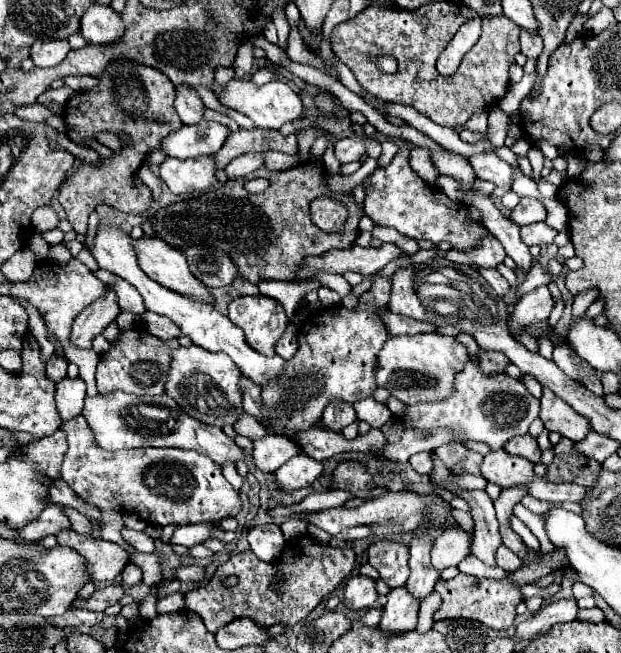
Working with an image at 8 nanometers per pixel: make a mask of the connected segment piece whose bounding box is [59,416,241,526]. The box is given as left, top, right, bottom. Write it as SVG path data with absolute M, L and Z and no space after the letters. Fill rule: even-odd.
M75 416L71 420L61 422L59 426L67 434L67 452L61 468L61 478L69 484L69 488L87 500L89 504L97 506L99 510L117 510L121 514L137 514L147 524L167 526L167 524L197 524L197 522L219 522L229 516L237 516L241 512L241 498L239 492L225 480L221 474L221 466L211 458L203 458L203 454L195 450L183 448L131 448L131 450L117 450L107 452L99 450L93 444L91 432L87 430L87 422L83 416Z

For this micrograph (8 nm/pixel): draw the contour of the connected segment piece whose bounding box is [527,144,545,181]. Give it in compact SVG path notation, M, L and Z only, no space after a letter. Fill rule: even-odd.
M531 144L529 152L527 152L527 158L529 158L531 168L533 169L533 180L537 181L541 178L541 168L543 168L543 158L545 158L545 156L541 154L539 148L535 148L535 144Z

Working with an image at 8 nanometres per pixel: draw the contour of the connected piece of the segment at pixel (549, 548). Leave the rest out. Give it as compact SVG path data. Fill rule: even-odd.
M515 504L515 506L513 506L513 514L537 536L537 540L539 540L539 544L541 544L541 552L543 552L543 554L551 554L555 546L553 546L553 544L549 542L549 538L547 538L545 520L543 520L541 516L533 514L531 510L527 510L523 504Z

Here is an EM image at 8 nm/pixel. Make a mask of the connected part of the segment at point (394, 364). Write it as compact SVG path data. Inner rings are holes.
M417 334L391 336L377 356L377 386L387 388L391 396L405 404L439 402L455 392L455 376L469 360L469 350L453 336Z

